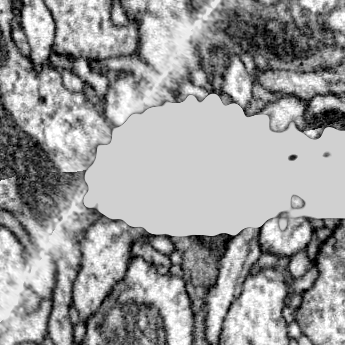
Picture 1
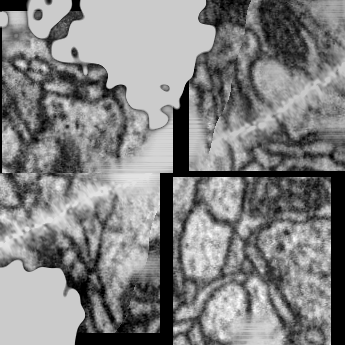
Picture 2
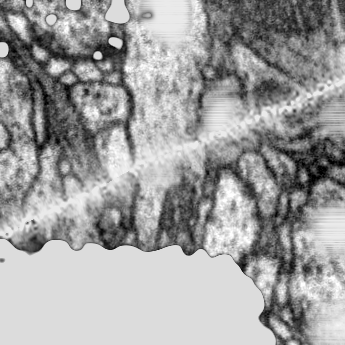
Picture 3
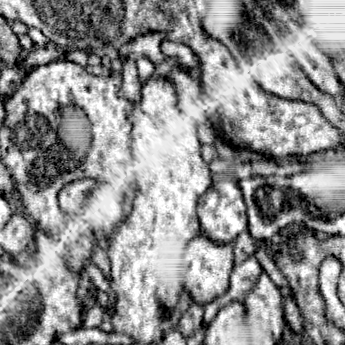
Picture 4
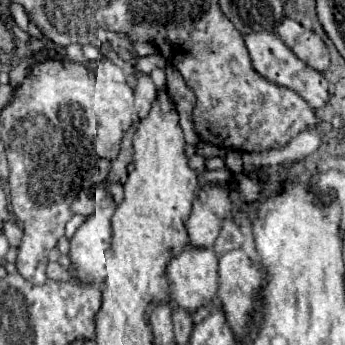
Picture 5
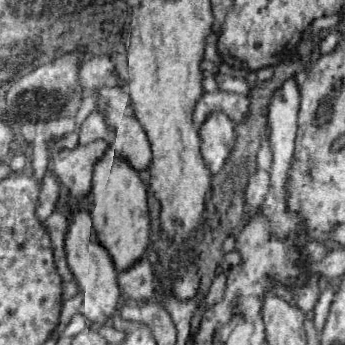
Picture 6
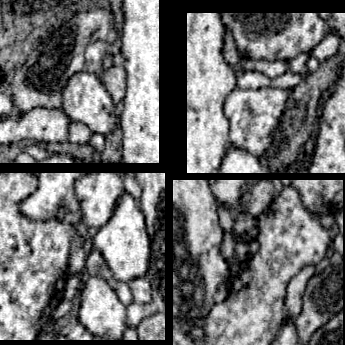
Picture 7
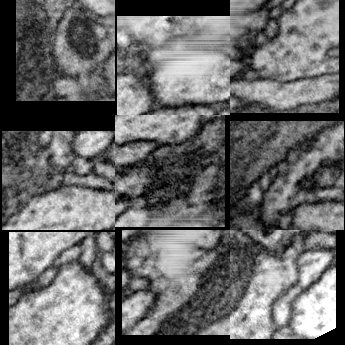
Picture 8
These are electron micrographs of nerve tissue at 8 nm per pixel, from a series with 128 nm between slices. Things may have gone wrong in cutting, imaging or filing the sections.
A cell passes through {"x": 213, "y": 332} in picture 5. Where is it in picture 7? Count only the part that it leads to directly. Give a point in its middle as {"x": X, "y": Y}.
{"x": 99, "y": 312}

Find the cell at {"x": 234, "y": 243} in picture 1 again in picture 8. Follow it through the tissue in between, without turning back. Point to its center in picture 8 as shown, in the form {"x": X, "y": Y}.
{"x": 279, "y": 95}

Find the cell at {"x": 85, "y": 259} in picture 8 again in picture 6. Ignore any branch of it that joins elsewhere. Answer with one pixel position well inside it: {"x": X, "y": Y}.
{"x": 210, "y": 54}

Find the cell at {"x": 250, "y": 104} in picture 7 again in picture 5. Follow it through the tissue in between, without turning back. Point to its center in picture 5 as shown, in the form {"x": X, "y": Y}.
{"x": 65, "y": 131}

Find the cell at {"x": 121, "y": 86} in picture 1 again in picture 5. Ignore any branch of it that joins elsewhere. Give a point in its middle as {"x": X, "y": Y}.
{"x": 91, "y": 247}

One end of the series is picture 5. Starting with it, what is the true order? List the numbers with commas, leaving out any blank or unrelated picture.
5, 4, 2, 7, 3, 6, 8, 1

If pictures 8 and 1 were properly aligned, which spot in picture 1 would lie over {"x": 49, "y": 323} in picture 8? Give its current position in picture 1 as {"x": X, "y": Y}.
{"x": 69, "y": 1}

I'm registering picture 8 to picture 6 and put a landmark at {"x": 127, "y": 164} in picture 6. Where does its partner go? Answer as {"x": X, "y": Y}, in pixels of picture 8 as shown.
{"x": 131, "y": 137}

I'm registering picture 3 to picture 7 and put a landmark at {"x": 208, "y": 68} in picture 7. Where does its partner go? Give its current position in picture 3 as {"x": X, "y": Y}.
{"x": 140, "y": 60}

